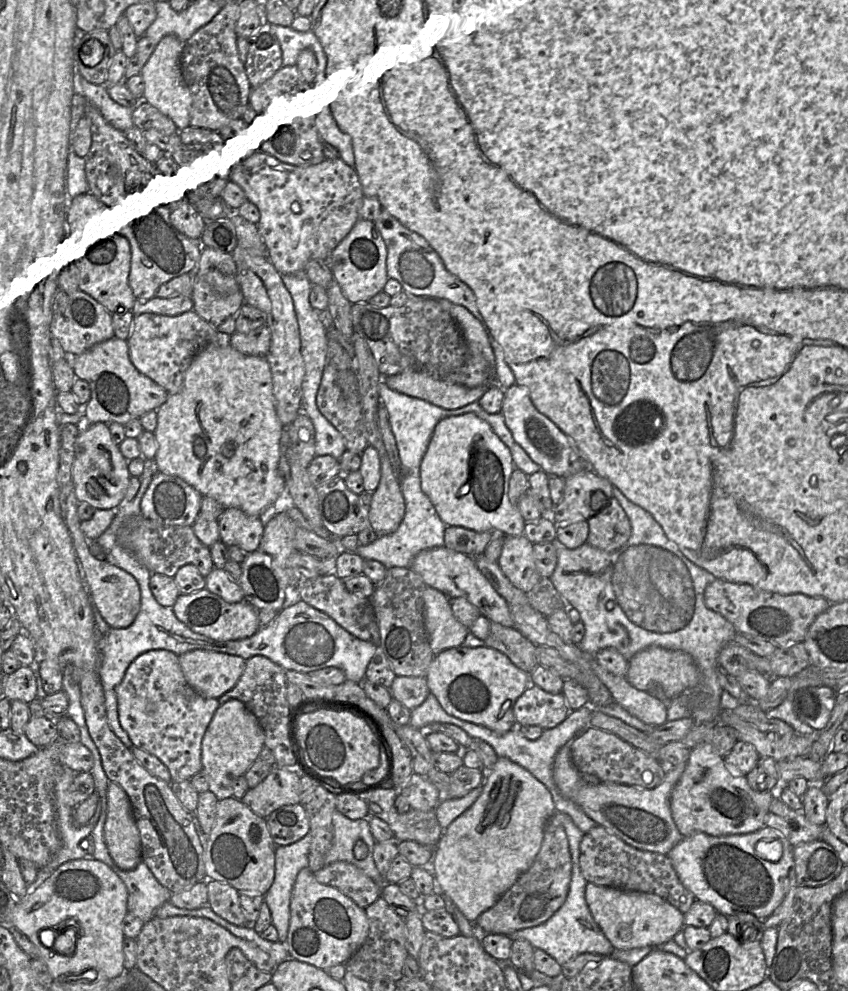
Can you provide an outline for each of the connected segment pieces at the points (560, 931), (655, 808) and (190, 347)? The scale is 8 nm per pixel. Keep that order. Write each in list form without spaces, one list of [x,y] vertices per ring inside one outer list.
[[[557,812],[556,818],[565,829],[572,860],[572,875],[568,895],[560,909],[545,923],[516,931],[509,937],[513,941],[518,939],[528,941],[535,949],[541,949],[553,957],[561,966],[583,953],[610,956],[614,948],[593,919],[585,900],[585,888],[588,882],[582,876],[579,867],[580,843],[584,833],[579,830],[568,814]]]
[[[567,744],[555,756],[553,778],[560,793],[578,805],[597,825],[634,848],[667,855],[683,838],[672,818],[670,796],[685,765],[679,764],[666,769],[663,781],[652,789],[610,782],[592,785],[583,779],[574,766],[570,744]]]
[[[194,310],[175,316],[147,312],[134,315],[127,343],[130,360],[136,369],[169,394],[174,394],[182,388],[185,372],[194,357],[210,344],[226,342],[227,336],[229,335],[220,333]]]

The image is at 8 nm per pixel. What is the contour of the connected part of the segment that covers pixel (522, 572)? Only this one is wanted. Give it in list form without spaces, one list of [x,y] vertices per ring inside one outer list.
[[[505,536],[497,563],[513,586],[527,593],[541,579],[533,556],[533,543],[526,536]]]

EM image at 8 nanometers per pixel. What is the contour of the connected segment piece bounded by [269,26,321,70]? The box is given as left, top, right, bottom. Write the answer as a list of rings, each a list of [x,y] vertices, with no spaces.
[[[269,27],[273,30],[280,44],[283,66],[289,68],[297,67],[299,55],[304,51],[310,51],[315,57],[317,70],[320,69],[320,52],[315,46],[313,36],[303,36],[290,27]]]

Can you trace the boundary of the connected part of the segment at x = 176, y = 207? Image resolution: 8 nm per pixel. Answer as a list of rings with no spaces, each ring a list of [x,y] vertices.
[[[184,194],[173,203],[169,203],[169,218],[182,234],[200,240],[204,218]]]

